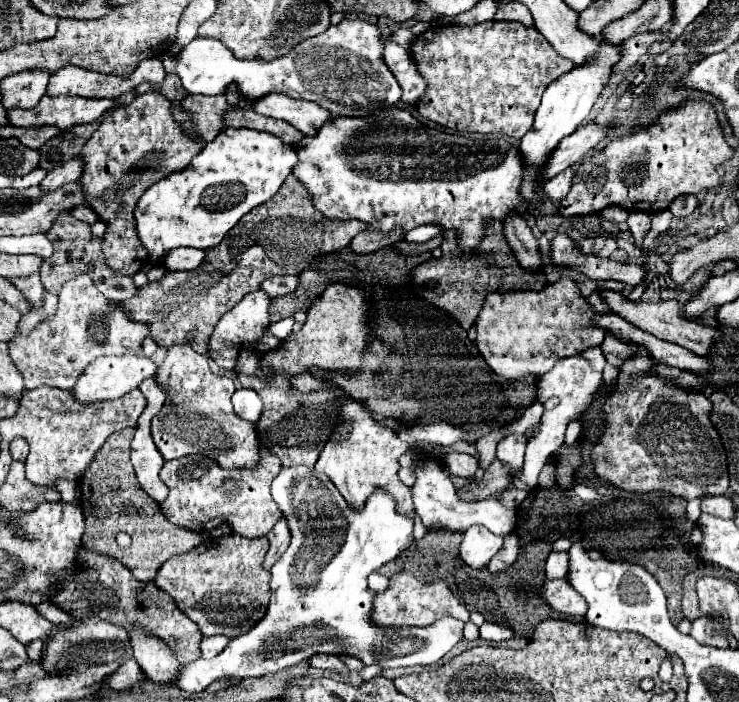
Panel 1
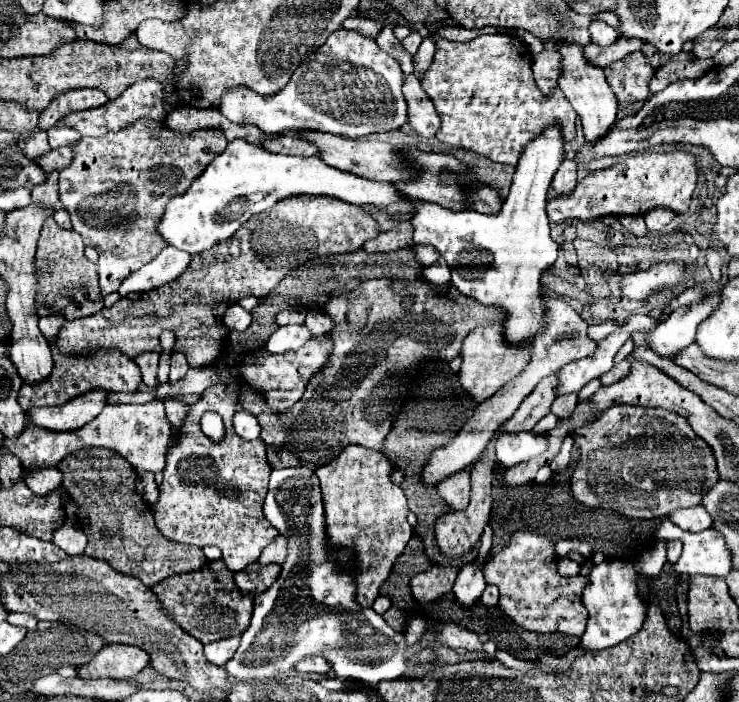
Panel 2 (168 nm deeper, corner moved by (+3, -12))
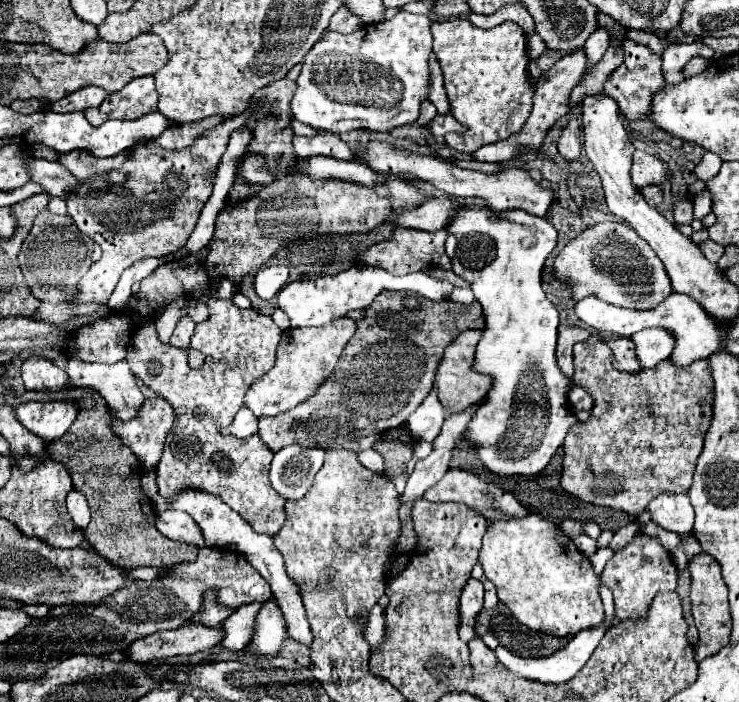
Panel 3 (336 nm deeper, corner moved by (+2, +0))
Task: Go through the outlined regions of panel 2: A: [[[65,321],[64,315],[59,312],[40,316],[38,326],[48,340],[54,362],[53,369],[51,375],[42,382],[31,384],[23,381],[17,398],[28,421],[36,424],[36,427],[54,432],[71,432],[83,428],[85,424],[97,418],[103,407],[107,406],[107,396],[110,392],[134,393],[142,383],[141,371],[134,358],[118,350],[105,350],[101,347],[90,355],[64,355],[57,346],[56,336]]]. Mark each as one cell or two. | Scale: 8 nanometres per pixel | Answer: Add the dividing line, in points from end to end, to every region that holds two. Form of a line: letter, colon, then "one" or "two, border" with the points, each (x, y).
A: two, border (109, 392), (101, 387), (94, 387), (71, 397), (65, 403), (32, 407), (25, 411)

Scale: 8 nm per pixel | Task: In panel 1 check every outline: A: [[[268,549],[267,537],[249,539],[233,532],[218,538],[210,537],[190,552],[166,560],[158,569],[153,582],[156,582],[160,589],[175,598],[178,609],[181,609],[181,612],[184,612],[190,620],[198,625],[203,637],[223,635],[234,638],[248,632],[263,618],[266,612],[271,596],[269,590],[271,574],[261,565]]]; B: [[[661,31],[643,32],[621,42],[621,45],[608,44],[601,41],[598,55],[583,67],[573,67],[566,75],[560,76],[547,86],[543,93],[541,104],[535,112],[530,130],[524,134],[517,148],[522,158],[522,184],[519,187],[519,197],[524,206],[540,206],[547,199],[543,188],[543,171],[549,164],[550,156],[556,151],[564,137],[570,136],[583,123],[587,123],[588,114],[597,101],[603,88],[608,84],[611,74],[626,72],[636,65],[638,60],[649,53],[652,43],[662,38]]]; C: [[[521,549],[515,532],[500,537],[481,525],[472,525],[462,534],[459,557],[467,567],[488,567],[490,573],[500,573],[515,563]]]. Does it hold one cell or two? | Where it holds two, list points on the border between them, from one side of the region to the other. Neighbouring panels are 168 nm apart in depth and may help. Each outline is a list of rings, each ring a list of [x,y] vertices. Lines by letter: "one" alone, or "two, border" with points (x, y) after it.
A: one
B: two, border (620, 45), (618, 58), (613, 63), (612, 73)
C: two, border (503, 537), (501, 548), (489, 560), (487, 566)

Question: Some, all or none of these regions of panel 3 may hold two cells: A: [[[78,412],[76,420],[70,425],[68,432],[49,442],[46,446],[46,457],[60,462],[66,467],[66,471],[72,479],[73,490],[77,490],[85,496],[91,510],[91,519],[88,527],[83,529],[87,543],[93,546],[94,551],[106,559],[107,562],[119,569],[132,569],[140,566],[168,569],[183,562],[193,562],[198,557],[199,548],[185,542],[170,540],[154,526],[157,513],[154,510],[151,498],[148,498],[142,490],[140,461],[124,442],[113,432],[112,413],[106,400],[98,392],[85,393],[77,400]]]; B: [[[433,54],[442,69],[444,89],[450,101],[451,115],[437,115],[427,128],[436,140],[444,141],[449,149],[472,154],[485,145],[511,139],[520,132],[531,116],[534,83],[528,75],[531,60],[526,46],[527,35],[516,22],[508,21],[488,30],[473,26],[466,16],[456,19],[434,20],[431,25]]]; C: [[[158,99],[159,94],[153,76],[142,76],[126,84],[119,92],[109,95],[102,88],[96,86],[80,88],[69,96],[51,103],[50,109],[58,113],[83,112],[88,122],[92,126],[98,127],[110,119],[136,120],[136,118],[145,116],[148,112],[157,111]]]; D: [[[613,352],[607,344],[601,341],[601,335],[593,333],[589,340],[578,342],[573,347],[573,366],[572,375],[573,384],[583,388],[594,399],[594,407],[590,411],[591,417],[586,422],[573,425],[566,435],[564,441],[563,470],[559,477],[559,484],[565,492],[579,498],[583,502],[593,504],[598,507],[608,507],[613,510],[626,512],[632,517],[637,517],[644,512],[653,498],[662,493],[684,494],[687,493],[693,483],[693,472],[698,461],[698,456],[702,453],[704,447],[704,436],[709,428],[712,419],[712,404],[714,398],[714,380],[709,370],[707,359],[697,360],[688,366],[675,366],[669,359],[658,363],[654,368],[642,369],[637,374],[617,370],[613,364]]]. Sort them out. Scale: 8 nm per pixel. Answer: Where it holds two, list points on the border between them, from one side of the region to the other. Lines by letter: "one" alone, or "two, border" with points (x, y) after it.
A: one
B: two, border (450, 115), (465, 128), (462, 132), (451, 132), (443, 139)
C: two, border (109, 95), (97, 106), (88, 107), (82, 111)
D: one

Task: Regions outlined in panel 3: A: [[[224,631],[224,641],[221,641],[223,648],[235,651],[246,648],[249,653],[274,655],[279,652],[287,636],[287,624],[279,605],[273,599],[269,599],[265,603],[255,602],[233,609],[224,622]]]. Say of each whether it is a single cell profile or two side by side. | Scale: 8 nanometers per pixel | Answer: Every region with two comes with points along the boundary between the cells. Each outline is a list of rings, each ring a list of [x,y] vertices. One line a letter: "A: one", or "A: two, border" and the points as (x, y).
A: two, border (264, 603), (256, 615), (254, 631), (246, 647)

